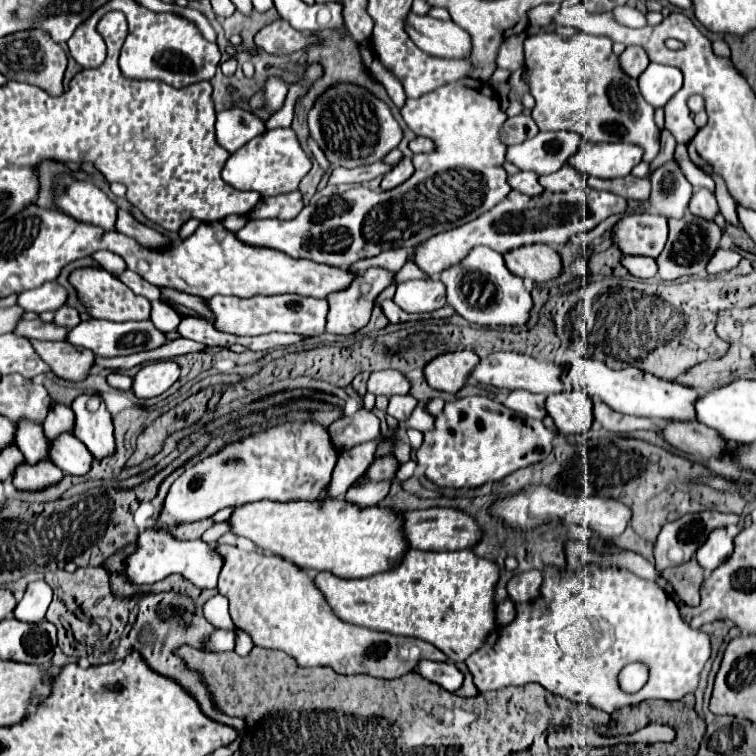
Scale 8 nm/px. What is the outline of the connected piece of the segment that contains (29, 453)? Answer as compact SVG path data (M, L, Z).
M18 424L16 446L24 452L28 464L38 464L50 458L50 440L44 436L40 424Z

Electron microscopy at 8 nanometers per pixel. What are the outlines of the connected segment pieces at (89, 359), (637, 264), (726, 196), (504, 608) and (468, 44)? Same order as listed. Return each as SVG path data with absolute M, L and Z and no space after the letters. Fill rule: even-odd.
M30 340L40 358L50 366L50 370L64 380L80 382L84 380L92 366L94 366L94 352L88 352L86 348L72 348L68 342L40 342Z
M626 256L622 260L622 264L630 270L632 276L636 278L654 278L658 274L658 268L656 268L656 260L652 258L646 258L646 256Z
M710 174L712 178L714 178L714 182L716 182L716 200L718 200L718 206L720 206L720 212L724 214L724 218L726 218L726 222L730 222L730 224L738 224L738 216L736 216L736 202L734 202L734 198L730 196L730 192L728 192L728 188L726 188L726 182L722 180L722 176L718 176L718 174Z
M508 598L508 600L504 600L504 602L500 602L498 604L498 608L496 608L496 620L498 620L498 624L508 624L508 620L512 620L512 616L514 616L514 608L512 608L512 600Z
M410 14L406 20L406 30L414 44L430 56L466 58L472 54L472 38L454 22L442 22L428 14Z

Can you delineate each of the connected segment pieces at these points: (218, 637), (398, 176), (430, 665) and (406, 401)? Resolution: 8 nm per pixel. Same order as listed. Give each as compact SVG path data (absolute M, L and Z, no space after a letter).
M216 629L208 642L208 650L224 652L224 650L232 650L232 648L234 648L234 632L227 629Z
M404 158L404 160L400 160L400 162L392 168L392 172L388 172L388 176L382 178L380 188L382 188L382 190L392 190L392 188L400 186L402 182L406 182L412 174L414 174L412 160L410 160L410 158Z
M422 660L416 666L416 672L420 672L424 678L440 684L442 688L456 692L464 684L464 674L458 670L454 662L434 662L434 660Z
M404 394L404 396L392 396L390 398L390 404L388 404L388 414L394 416L398 422L404 422L410 418L412 414L412 408L416 406L416 398L412 398L410 394Z

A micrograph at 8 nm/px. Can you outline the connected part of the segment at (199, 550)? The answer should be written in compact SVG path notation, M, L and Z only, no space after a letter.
M144 530L138 538L138 550L126 560L128 578L134 584L154 584L170 574L182 574L190 582L194 582L198 588L214 588L218 574L224 566L224 558L218 554L216 546L204 542L204 540L190 540L180 542L174 540L168 532L154 532Z

